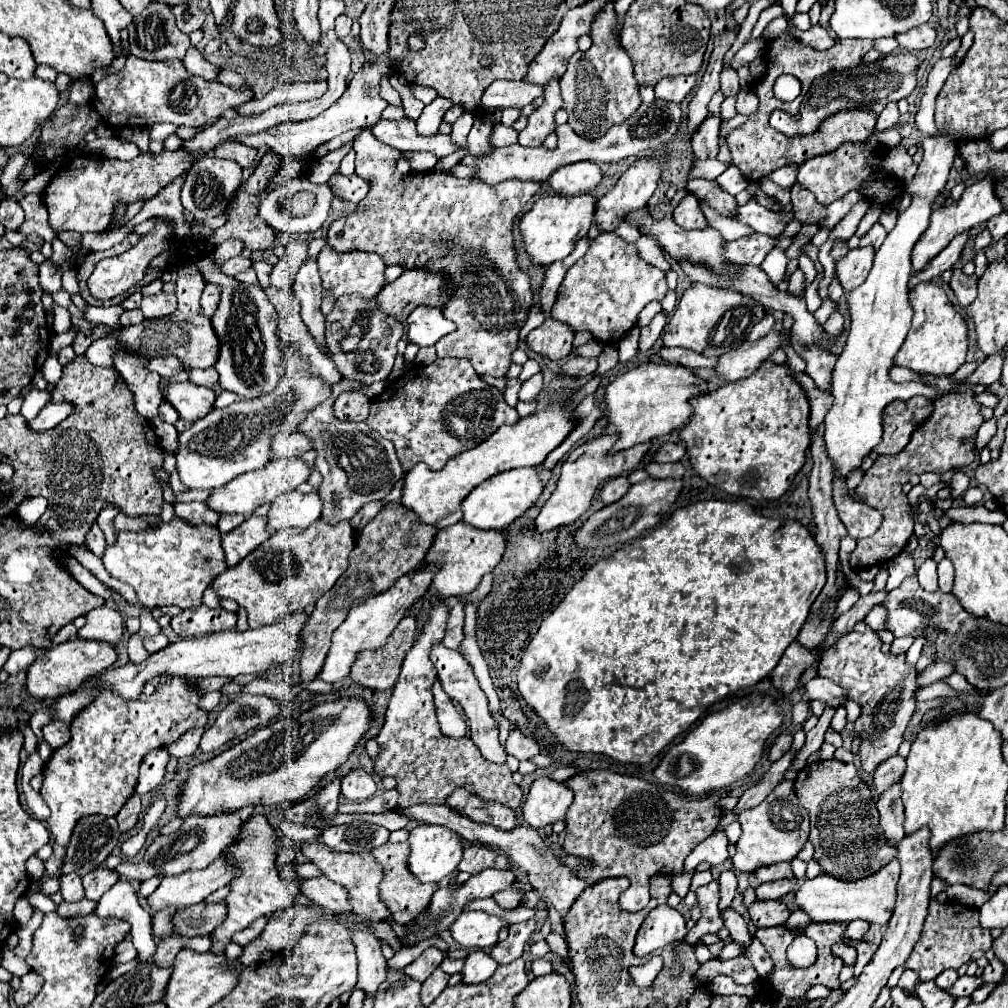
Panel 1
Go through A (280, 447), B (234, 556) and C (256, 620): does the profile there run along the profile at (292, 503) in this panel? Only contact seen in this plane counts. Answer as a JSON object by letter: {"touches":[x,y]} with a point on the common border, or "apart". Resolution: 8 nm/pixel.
{"A":"apart","B":{"touches":[266,525]},"C":{"touches":[297,527]}}

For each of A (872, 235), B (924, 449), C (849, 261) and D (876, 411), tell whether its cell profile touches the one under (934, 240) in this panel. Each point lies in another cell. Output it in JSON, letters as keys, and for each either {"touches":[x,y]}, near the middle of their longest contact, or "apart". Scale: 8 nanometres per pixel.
{"A":"apart","B":"apart","C":"apart","D":{"touches":[917,242]}}

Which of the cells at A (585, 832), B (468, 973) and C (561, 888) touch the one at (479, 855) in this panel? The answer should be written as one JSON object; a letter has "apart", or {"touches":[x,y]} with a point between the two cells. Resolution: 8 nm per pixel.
{"A":"apart","B":"apart","C":{"touches":[495,849]}}

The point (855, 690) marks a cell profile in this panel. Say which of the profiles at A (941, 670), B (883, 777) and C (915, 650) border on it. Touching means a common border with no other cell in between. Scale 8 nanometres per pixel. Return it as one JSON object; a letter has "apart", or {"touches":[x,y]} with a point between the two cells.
{"A":{"touches":[918,681]},"B":{"touches":[884,760]},"C":{"touches":[907,661]}}

